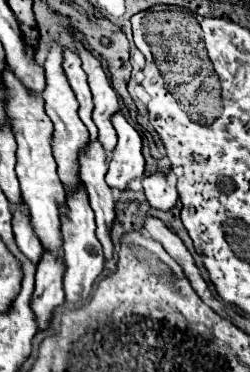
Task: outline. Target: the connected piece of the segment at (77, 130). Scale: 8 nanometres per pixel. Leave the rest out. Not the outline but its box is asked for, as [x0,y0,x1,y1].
[42,41,88,189]

